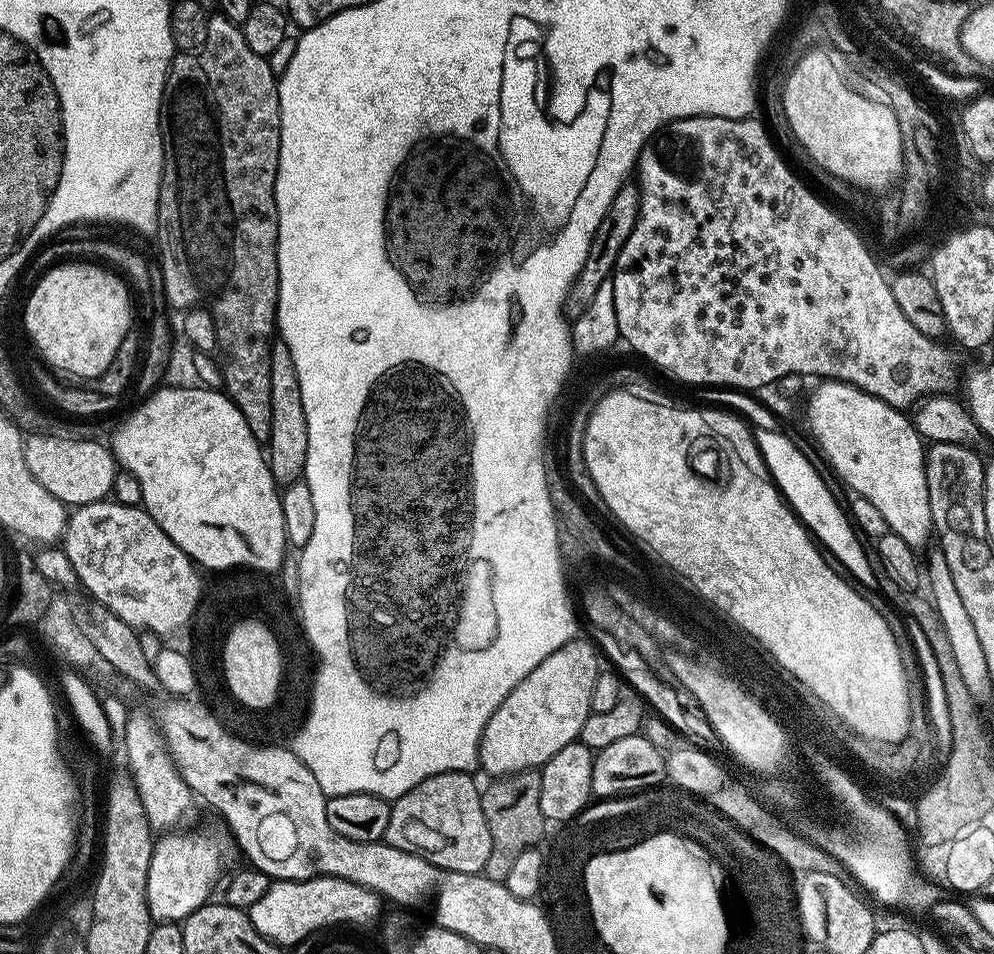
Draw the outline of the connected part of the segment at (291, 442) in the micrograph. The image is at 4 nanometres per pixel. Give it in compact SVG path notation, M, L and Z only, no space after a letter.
M283 342L272 345L270 354L270 406L274 409L271 434L266 442L266 457L277 485L289 486L302 480L306 458L308 457L308 427L306 426L306 410L302 406L302 386L298 382L298 370L294 366L294 358Z

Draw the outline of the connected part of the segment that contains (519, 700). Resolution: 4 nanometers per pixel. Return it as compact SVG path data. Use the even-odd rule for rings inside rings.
M577 638L554 650L554 654L534 666L534 670L530 670L530 674L526 674L526 678L522 678L514 690L510 690L508 697L486 722L484 732L480 735L479 767L484 767L492 778L512 777L520 772L539 769L550 758L554 758L562 746L577 743L588 713L592 711L590 694L594 690L594 678L601 670L596 648L588 640Z

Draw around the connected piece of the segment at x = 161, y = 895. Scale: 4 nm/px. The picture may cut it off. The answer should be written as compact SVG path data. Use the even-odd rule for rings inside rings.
M169 831L152 845L152 861L148 871L148 909L156 922L183 922L194 910L209 903L212 887L220 876L220 840L204 832Z

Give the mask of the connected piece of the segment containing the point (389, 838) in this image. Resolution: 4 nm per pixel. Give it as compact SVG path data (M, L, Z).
M466 772L434 774L430 778L418 782L418 786L414 786L406 794L391 801L390 826L386 826L383 843L415 856L422 856L425 860L429 860L434 867L444 872L483 873L486 862L490 858L490 826L486 826L486 814L482 810L480 801L481 785L476 785L471 780L472 778Z

